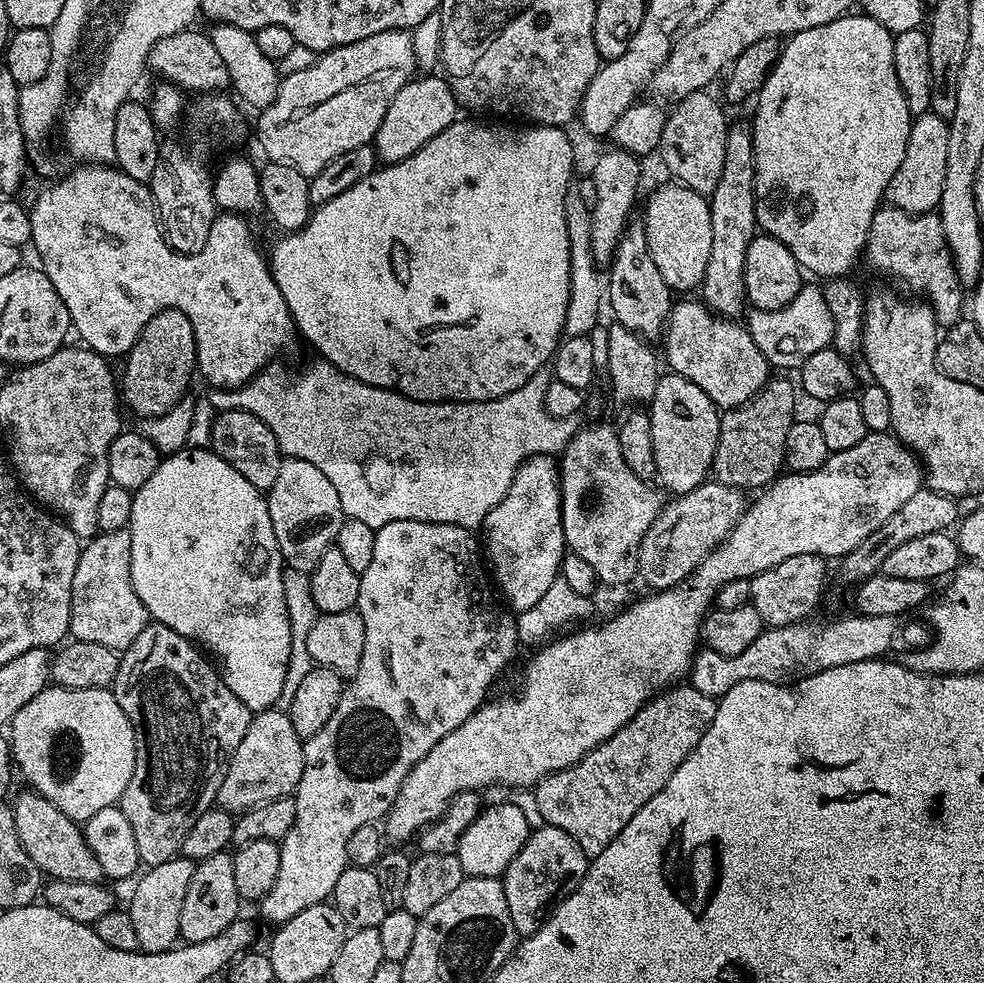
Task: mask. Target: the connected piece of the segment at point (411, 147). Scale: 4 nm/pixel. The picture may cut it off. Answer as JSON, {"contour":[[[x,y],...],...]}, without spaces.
{"contour":[[[424,74],[419,78],[409,80],[402,90],[398,90],[398,94],[394,94],[394,98],[390,98],[390,106],[386,106],[386,118],[382,118],[382,126],[378,126],[374,141],[377,157],[384,164],[397,164],[410,158],[410,154],[422,150],[430,138],[442,134],[442,130],[446,130],[458,118],[458,105],[447,79],[440,74]]]}

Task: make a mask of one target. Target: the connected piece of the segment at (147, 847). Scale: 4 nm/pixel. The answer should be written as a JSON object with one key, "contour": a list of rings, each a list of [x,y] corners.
{"contour":[[[149,622],[142,630],[142,634],[138,634],[138,638],[134,638],[134,642],[130,647],[124,649],[120,657],[118,674],[110,685],[110,690],[114,694],[118,706],[122,706],[126,718],[130,718],[130,726],[134,730],[134,738],[136,739],[134,774],[130,778],[126,790],[119,798],[118,807],[122,810],[122,814],[126,814],[130,827],[134,830],[134,842],[138,845],[141,865],[151,866],[161,864],[162,862],[171,860],[173,856],[180,852],[182,842],[186,838],[186,834],[190,834],[190,830],[197,818],[207,808],[213,807],[216,804],[216,795],[224,781],[224,775],[228,769],[228,761],[232,759],[232,755],[236,752],[236,747],[242,742],[242,738],[250,726],[254,713],[245,704],[238,702],[238,698],[234,698],[234,690],[230,690],[230,686],[226,686],[226,682],[214,667],[213,661],[193,641],[188,640],[174,630],[170,630],[170,626],[155,622]]]}

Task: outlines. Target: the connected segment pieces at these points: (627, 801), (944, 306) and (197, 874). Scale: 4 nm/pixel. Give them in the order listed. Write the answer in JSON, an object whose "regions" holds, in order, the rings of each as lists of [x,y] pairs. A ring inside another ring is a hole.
{"regions":[[[[688,682],[653,696],[622,730],[578,762],[535,785],[544,823],[566,830],[588,857],[602,854],[622,834],[622,826],[670,782],[670,774],[695,750],[710,722],[714,722],[717,703],[717,697],[702,694]]],[[[881,206],[870,222],[868,245],[864,247],[866,264],[884,276],[897,276],[904,284],[928,292],[936,322],[941,326],[957,324],[966,308],[966,292],[960,283],[948,249],[942,222],[935,211],[913,214],[901,208]]],[[[227,851],[210,854],[210,858],[199,861],[186,889],[186,902],[182,902],[180,940],[186,944],[206,942],[226,930],[241,915],[242,901],[238,886],[234,883],[234,862]]]]}

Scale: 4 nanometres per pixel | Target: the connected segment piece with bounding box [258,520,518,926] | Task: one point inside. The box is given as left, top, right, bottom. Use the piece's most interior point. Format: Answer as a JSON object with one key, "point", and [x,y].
{"point":[436,637]}

